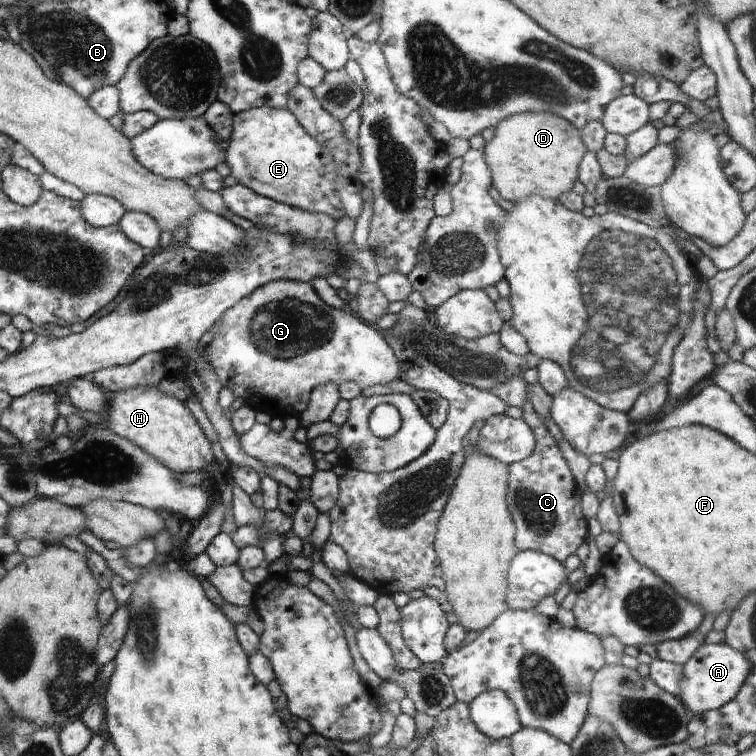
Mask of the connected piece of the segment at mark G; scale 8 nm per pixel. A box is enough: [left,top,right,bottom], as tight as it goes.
[206,279,401,420]

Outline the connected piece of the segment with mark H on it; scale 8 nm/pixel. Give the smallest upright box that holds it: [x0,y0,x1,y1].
[107,387,215,476]

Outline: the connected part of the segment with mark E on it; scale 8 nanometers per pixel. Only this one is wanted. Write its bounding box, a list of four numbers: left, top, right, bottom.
[225,107,347,219]

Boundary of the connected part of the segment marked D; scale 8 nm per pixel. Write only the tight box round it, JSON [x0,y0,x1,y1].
[483,113,587,204]

